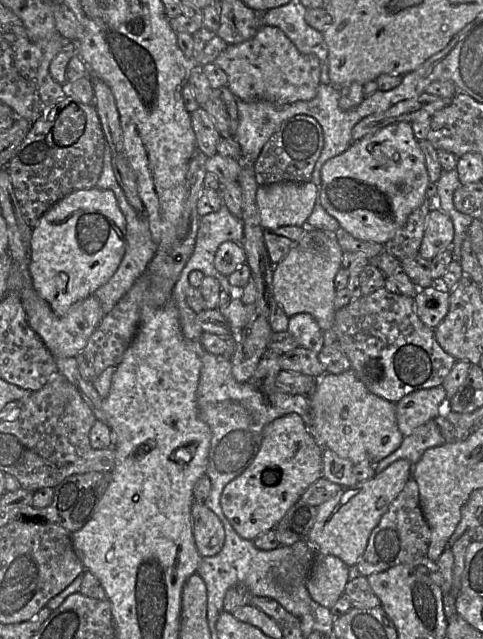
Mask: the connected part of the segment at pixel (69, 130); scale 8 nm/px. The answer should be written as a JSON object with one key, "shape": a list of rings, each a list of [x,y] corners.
{"shape":[[[66,106],[54,121],[52,128],[54,144],[60,147],[72,145],[80,138],[84,127],[84,112],[78,106]]]}

